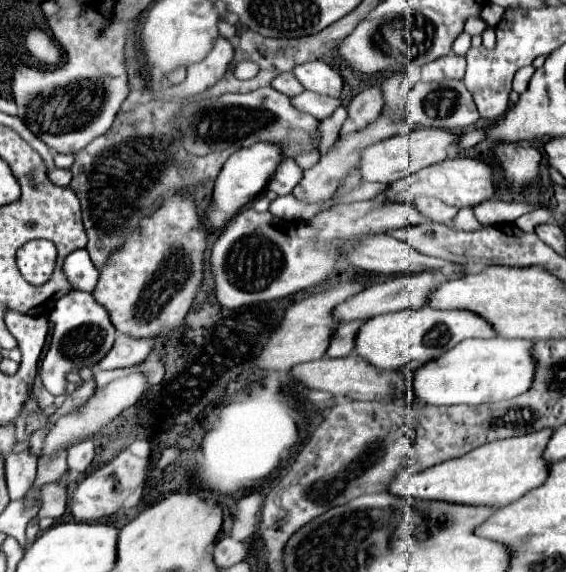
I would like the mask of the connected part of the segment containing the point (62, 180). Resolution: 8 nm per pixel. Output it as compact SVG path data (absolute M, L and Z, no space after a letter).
M54 169L54 171L48 173L48 177L50 177L50 181L54 185L66 187L70 183L70 179L72 179L72 173L70 173L70 169Z

